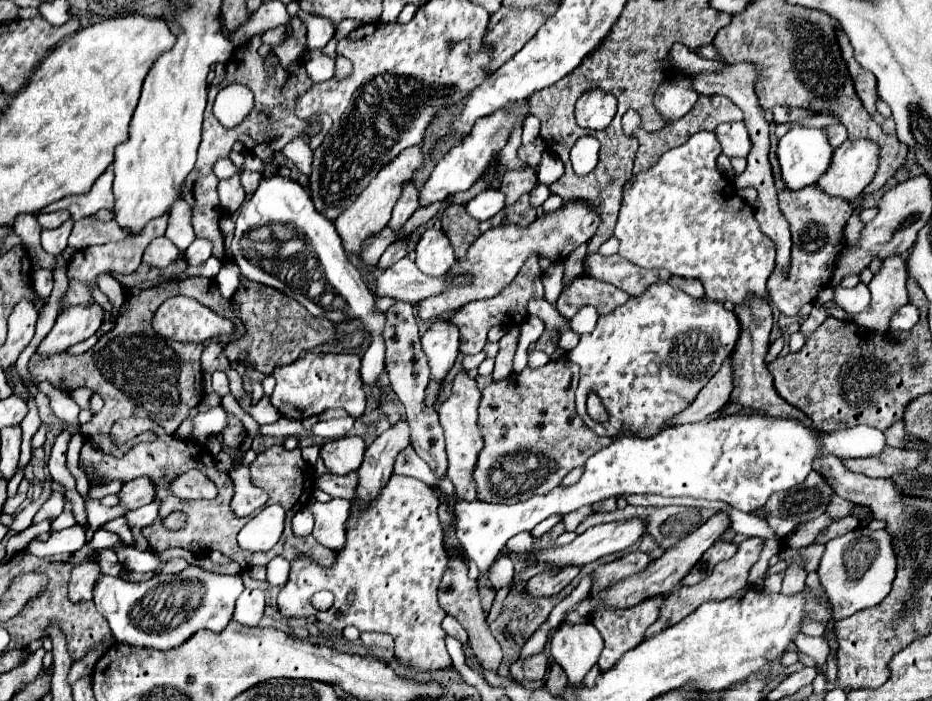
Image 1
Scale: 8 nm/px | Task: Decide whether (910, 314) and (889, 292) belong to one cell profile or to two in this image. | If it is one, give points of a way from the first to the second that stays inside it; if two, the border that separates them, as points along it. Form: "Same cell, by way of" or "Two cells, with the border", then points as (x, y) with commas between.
Two cells, with the border (887, 331), (887, 324), (889, 322), (889, 319), (901, 307), (903, 307), (903, 305), (910, 303)

